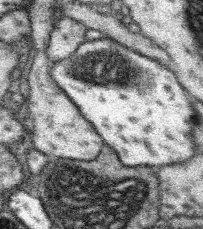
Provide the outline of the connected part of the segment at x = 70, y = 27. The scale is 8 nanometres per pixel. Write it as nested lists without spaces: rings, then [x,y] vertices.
[[[63,17],[53,24],[49,35],[47,56],[50,61],[64,59],[72,55],[81,43],[87,41],[86,31],[88,28],[79,21]]]

